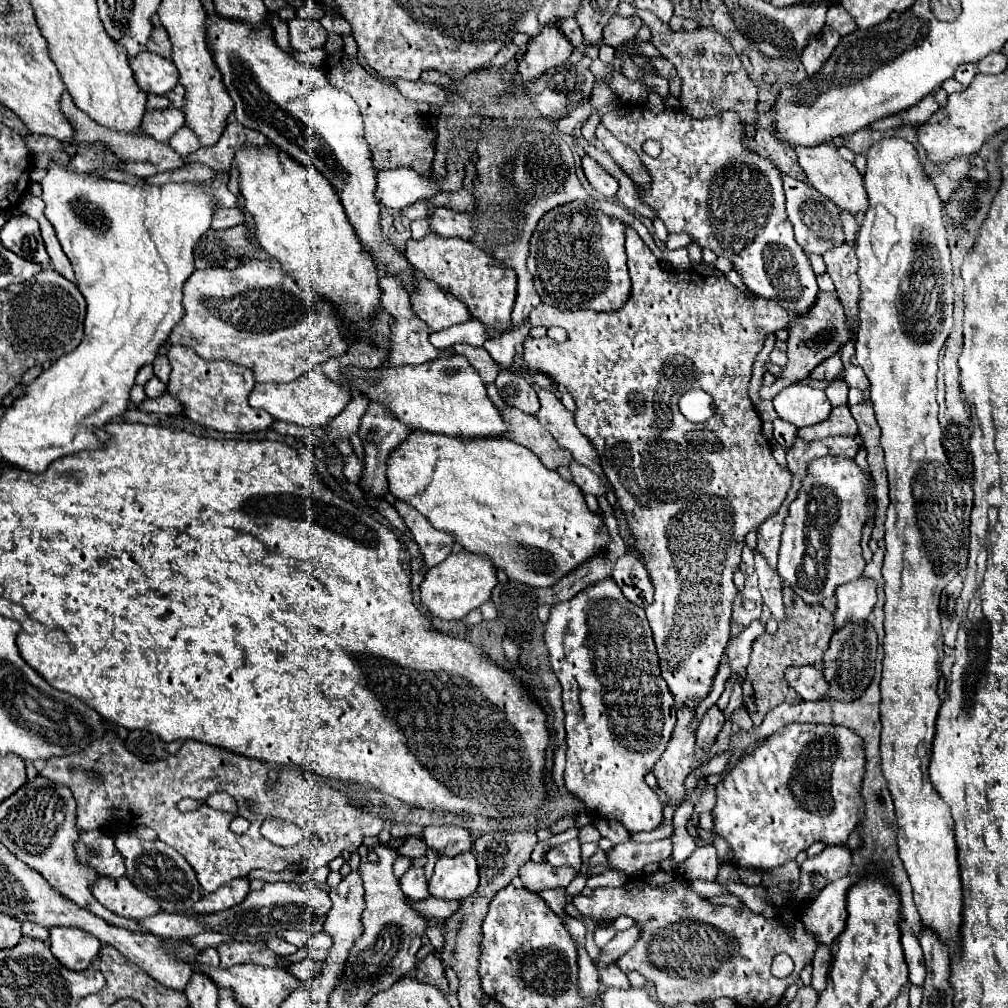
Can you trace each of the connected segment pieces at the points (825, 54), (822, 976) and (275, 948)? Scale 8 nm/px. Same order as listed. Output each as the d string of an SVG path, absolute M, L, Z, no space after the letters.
M825 27L823 37L817 37L815 41L811 41L811 45L807 45L807 49L803 51L801 63L803 63L803 67L805 67L809 77L819 73L819 69L831 57L831 53L837 47L837 43L839 43L839 33L831 33L831 29Z
M817 949L813 955L813 981L811 985L815 987L817 993L823 993L827 987L827 973L831 965L831 951L827 949Z
M281 939L267 941L267 947L269 947L275 955L291 955L291 953L295 953L295 951L297 951L297 947L295 947L295 945L285 943L285 941L281 941Z

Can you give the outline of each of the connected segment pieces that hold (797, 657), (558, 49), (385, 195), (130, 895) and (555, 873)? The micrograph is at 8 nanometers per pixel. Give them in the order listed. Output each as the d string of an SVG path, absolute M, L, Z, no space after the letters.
M783 589L783 601L787 609L787 621L779 625L775 635L761 635L753 643L751 663L747 667L747 679L743 681L745 707L755 725L759 725L765 717L765 711L773 709L779 703L799 703L801 697L785 683L783 671L789 665L817 665L823 659L823 653L829 647L829 641L835 633L833 615L827 613L821 605L807 605L797 593L791 589Z
M553 21L543 27L543 31L529 39L527 51L519 63L519 75L523 79L533 79L543 75L549 67L565 63L575 47L567 41L565 33L559 27L559 21Z
M397 167L379 171L375 195L385 207L401 211L415 201L435 197L439 191L439 181L433 175L425 177L411 167Z
M99 877L93 885L93 895L109 911L135 921L161 911L159 903L153 897L147 897L147 893L135 889L127 877L121 877L119 881Z
M527 861L527 865L521 867L519 877L523 879L525 889L531 889L535 893L545 889L567 889L567 885L583 873L571 869L571 867L551 867L547 863L533 863Z

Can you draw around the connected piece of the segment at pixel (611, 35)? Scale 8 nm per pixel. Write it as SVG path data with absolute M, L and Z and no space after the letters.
M637 15L631 17L611 17L607 27L603 29L603 43L609 47L619 47L631 41L641 27L641 19Z

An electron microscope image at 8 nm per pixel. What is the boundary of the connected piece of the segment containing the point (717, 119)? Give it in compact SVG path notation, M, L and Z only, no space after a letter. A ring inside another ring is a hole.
M635 103L635 105L625 105L625 107L623 107L623 113L609 113L609 115L605 115L605 117L601 119L601 123L603 123L621 143L625 143L627 147L631 147L631 149L639 155L641 163L647 167L647 171L649 171L649 175L651 175L651 183L649 183L647 187L643 187L643 189L639 189L639 187L635 185L635 189L637 189L637 193L639 193L641 203L649 205L649 207L657 213L657 217L665 223L665 227L667 227L669 233L687 233L687 235L691 237L691 243L697 243L701 249L711 249L715 255L729 259L729 261L733 263L733 269L741 275L743 283L745 283L753 293L757 293L757 295L761 295L761 297L767 297L767 299L773 299L773 301L779 301L779 305L783 305L783 309L787 309L787 313L789 313L791 317L795 317L795 313L805 313L805 309L811 307L811 301L815 301L815 297L817 297L817 293L819 293L819 287L817 287L817 281L815 281L815 273L813 273L813 269L811 269L811 263L809 263L805 251L799 249L799 245L797 245L797 241L795 241L795 237L793 237L791 223L787 221L787 213L785 213L785 193L783 193L781 173L779 173L779 169L777 169L769 159L761 159L757 153L753 153L753 151L745 145L745 125L743 125L739 113L723 111L723 113L715 115L715 117L695 119L695 117L683 113L683 111L669 111L669 109L665 109L665 111L661 111L661 113L653 113L651 109L647 109L647 105ZM649 139L655 139L655 141L661 143L661 155L659 155L659 157L649 157L649 155L643 151L643 143L649 141Z

